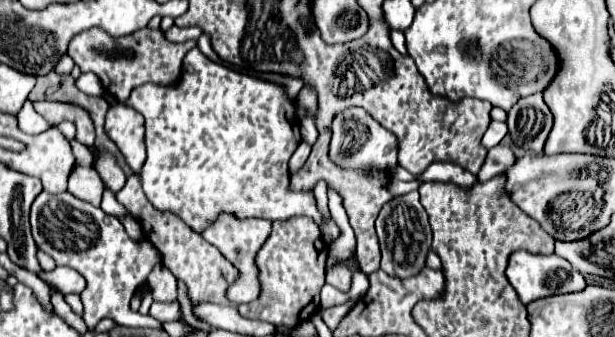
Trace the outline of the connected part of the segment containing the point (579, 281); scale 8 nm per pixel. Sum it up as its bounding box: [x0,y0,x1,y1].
[507,251,587,305]

